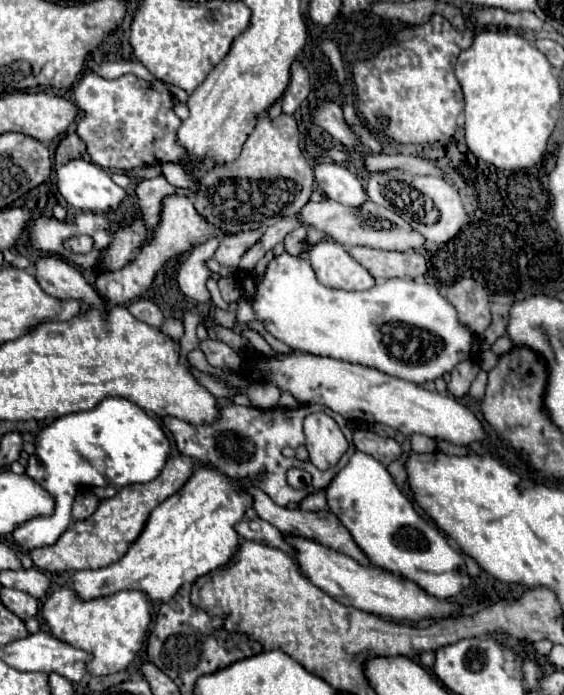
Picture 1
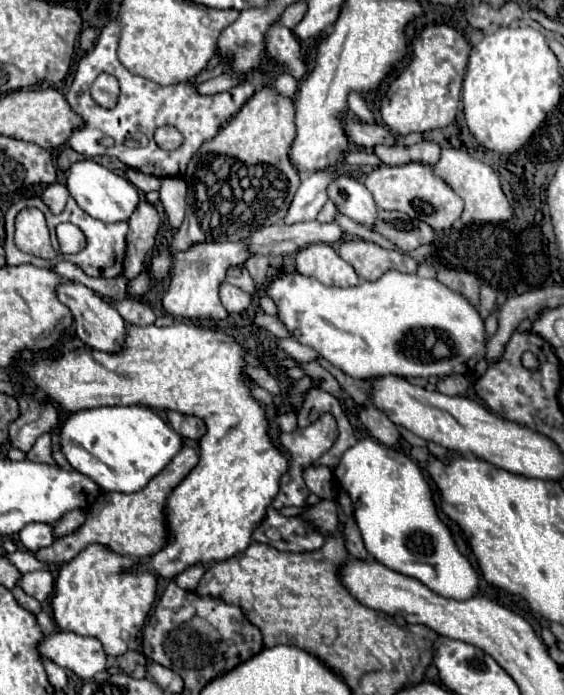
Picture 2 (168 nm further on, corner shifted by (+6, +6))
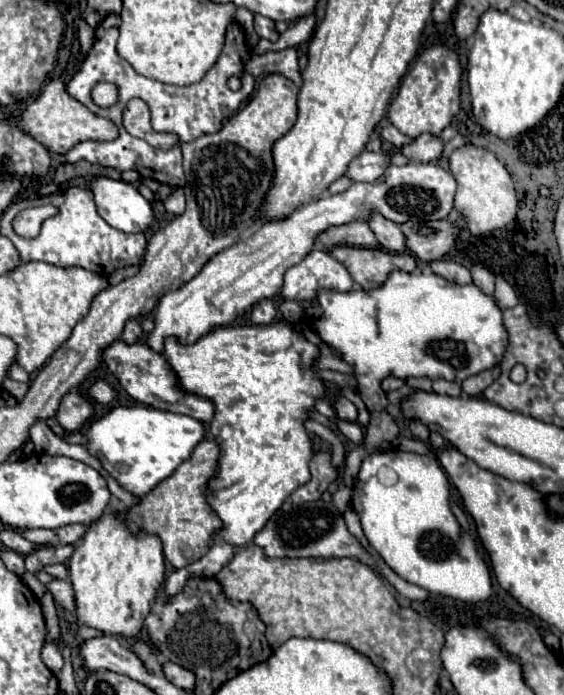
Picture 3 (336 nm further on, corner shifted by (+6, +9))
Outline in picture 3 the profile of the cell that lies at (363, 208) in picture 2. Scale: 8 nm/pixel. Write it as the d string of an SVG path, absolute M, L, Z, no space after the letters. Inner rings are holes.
M371 211L371 215L367 217L367 225L375 233L381 247L385 247L391 253L405 251L405 237L395 223L391 223L389 219L383 219L383 215L375 215L375 211Z

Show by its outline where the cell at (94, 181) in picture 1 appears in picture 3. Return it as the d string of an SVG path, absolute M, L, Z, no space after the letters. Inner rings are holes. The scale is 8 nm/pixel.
M93 177L89 181L99 215L115 229L125 233L141 233L153 221L153 207L131 183L109 177Z

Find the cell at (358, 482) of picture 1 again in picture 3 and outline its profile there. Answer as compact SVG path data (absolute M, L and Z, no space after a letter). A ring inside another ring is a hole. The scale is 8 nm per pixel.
M401 449L367 455L361 463L361 471L353 489L353 507L361 517L363 533L369 545L399 577L431 591L433 595L443 595L445 599L463 603L485 601L491 595L489 569L483 557L477 553L473 539L461 531L457 519L449 509L449 481L435 459Z

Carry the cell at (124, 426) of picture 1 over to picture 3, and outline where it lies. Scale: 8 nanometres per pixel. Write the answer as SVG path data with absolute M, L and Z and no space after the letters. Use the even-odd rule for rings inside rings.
M145 405L115 407L109 413L91 419L83 429L87 435L87 451L97 457L103 469L135 497L151 491L159 481L169 477L193 451L193 447L205 437L201 421L177 415Z

